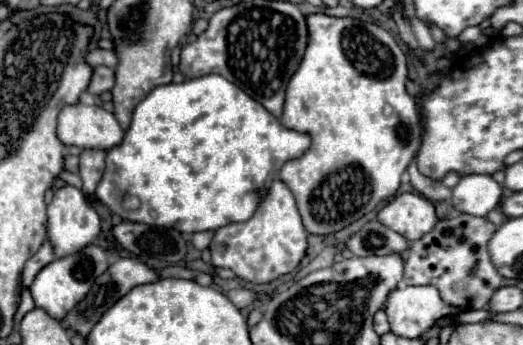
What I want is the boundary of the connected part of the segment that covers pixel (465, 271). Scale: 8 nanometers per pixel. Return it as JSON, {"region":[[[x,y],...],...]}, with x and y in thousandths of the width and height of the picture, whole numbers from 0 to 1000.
{"region":[[[876,620],[872,632],[841,638],[826,672],[784,707],[772,759],[772,823],[780,829],[830,829],[853,881],[880,899],[929,893],[941,852],[960,829],[964,806],[933,736],[933,696],[948,655],[933,632]]]}

